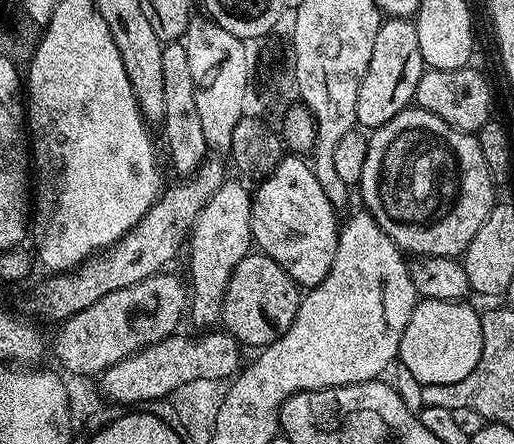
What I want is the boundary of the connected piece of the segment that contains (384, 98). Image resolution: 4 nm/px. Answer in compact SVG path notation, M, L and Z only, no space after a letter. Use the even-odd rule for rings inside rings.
M407 17L384 18L377 29L377 41L373 41L373 57L369 57L369 69L357 93L356 124L363 129L374 129L385 125L385 121L397 117L397 113L412 106L417 81L421 81L424 70L414 22Z

